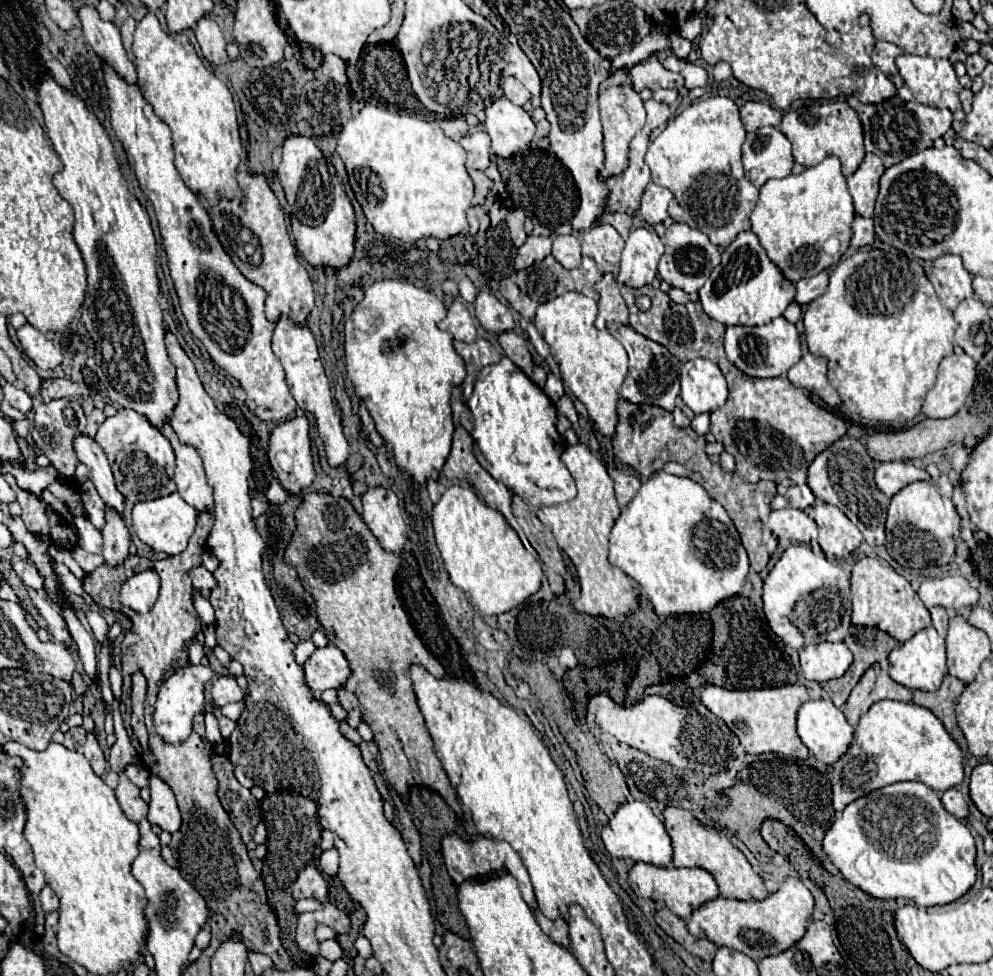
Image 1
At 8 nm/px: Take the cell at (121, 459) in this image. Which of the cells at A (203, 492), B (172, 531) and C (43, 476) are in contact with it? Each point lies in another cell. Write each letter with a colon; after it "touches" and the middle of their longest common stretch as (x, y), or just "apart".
A: touches (175, 457)
B: touches (153, 499)
C: apart

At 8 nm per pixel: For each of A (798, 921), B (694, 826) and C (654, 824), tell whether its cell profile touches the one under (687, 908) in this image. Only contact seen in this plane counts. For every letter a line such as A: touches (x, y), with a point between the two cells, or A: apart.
A: touches (701, 905)
B: touches (703, 869)
C: touches (653, 864)

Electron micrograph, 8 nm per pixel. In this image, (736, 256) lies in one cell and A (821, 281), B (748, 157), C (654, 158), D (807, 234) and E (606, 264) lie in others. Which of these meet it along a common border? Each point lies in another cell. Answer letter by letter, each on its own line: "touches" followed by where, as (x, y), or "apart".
A: touches (795, 291)
B: apart
C: touches (736, 237)
D: touches (771, 259)
E: apart

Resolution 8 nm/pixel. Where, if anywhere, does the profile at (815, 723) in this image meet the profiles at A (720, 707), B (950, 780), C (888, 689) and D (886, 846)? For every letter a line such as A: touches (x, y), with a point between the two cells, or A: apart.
A: touches (796, 722)
B: touches (848, 747)
C: touches (846, 718)
D: apart

